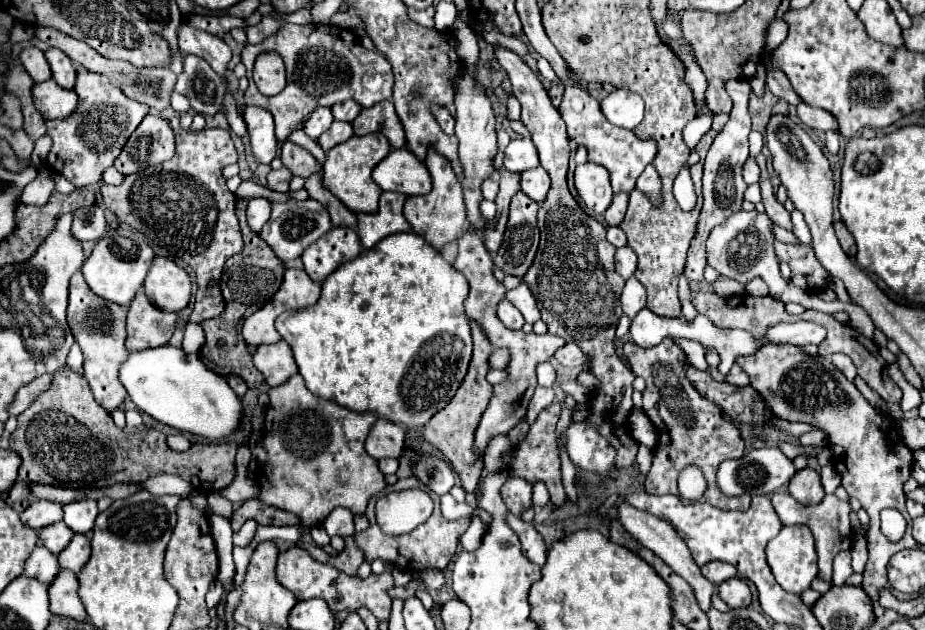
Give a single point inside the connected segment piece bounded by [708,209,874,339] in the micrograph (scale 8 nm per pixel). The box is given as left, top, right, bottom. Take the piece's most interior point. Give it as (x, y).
(742, 248)

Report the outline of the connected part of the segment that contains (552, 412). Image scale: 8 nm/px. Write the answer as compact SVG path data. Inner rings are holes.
M552 403L550 407L546 407L538 415L538 419L530 427L528 439L522 445L518 445L518 449L514 449L516 459L512 463L512 475L514 477L522 477L528 483L544 481L548 491L550 491L550 499L554 505L560 505L566 499L566 493L562 487L562 477L560 477L560 449L558 449L558 439L556 439L556 423L560 419L560 411L562 411L560 403Z

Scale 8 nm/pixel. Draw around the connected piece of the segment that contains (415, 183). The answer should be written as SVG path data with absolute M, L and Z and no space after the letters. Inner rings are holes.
M392 149L372 171L372 179L384 191L426 195L432 189L430 173L410 149Z

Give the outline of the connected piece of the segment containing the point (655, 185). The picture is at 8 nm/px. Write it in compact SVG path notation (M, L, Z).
M648 165L642 175L638 177L638 183L636 183L636 189L642 191L644 195L648 195L648 199L654 203L654 205L662 205L662 181L658 179L658 171L654 165Z

